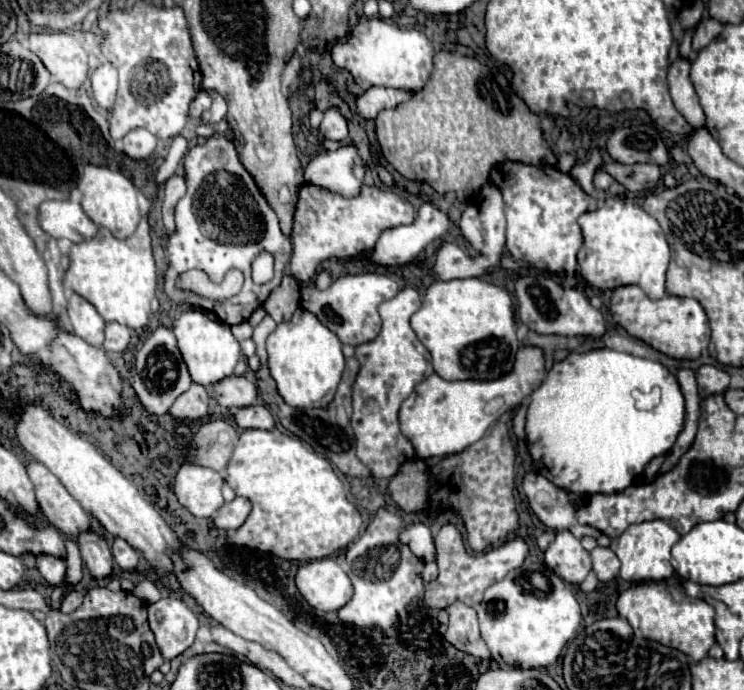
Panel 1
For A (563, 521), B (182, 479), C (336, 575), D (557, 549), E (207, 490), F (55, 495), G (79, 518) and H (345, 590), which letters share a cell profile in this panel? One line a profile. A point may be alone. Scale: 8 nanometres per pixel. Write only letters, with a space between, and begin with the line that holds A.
A
B E
C H
D
F G

